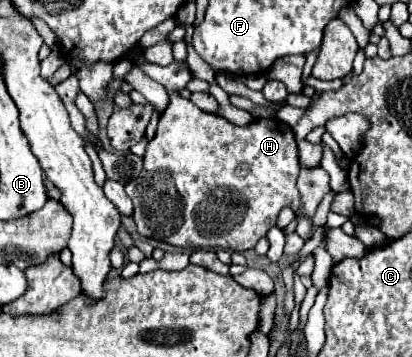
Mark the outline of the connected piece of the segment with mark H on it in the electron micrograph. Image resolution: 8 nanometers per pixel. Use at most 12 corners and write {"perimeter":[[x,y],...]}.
{"perimeter":[[185,61],[133,63],[171,97],[124,186],[137,233],[247,251],[291,205],[299,151],[177,93]]}

